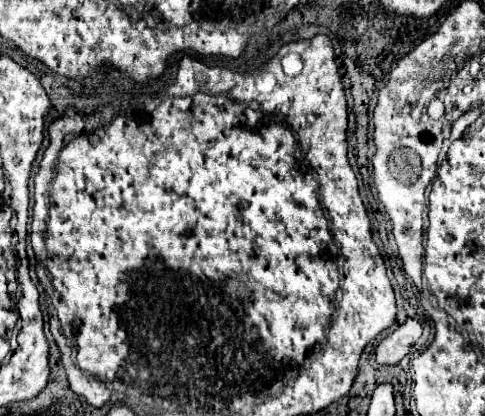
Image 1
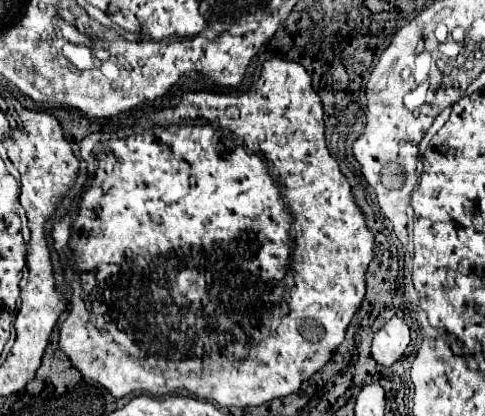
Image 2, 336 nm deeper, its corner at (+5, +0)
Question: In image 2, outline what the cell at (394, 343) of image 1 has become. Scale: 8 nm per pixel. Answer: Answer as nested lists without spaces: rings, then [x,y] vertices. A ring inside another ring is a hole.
[[[393,317],[373,337],[373,359],[383,367],[391,367],[397,359],[403,357],[409,343],[409,325],[403,319]]]

